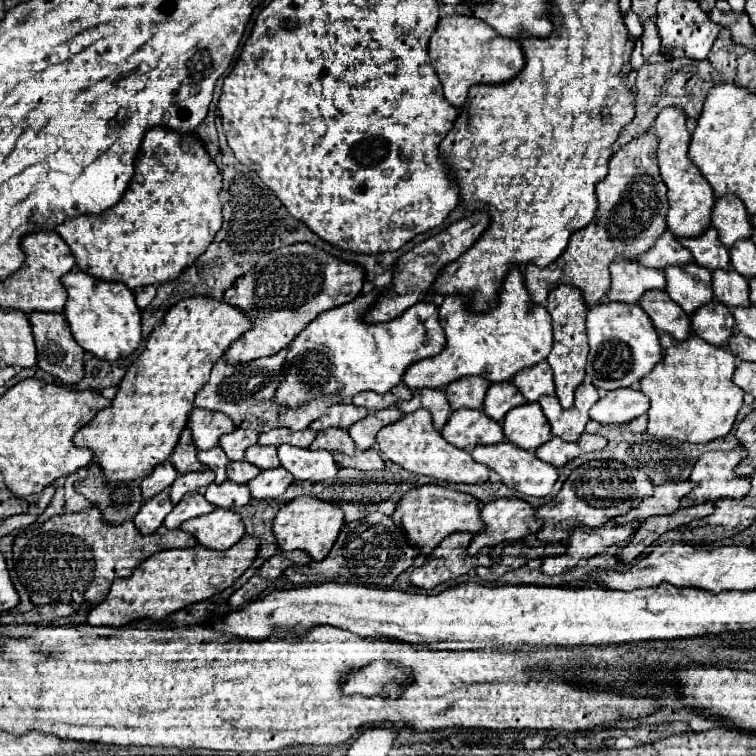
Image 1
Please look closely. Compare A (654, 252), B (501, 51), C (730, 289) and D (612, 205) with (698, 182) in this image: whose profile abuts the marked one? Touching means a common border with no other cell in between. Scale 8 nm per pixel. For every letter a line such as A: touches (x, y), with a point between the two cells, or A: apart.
A: touches (673, 234)
B: apart
C: apart
D: touches (661, 178)

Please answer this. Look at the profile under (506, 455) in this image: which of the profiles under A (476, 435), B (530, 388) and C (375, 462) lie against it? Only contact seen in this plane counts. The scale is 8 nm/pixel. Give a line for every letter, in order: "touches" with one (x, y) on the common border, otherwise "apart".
A: touches (487, 444)
B: apart
C: apart

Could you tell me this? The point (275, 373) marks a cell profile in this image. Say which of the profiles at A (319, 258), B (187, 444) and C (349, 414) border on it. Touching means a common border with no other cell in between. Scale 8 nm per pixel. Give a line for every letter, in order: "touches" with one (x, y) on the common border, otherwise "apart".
A: touches (253, 359)
B: apart
C: touches (326, 410)

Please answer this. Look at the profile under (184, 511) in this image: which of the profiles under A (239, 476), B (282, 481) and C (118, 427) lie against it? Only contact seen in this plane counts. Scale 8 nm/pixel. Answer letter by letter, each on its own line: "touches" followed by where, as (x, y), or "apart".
A: apart
B: apart
C: apart

